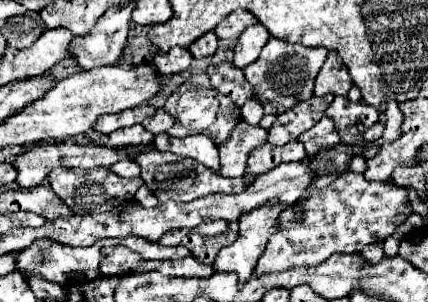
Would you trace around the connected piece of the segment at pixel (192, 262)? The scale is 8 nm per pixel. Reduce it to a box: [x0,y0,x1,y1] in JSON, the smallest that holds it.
[157,256,213,278]

